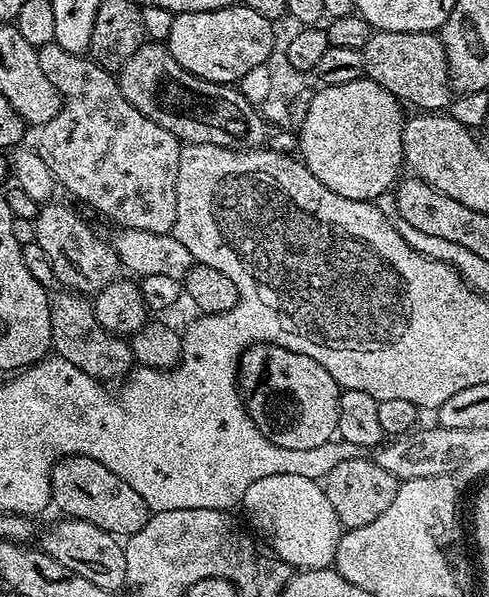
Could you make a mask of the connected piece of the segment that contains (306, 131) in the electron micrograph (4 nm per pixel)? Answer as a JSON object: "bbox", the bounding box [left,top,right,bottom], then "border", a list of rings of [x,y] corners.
{"bbox":[297,77,406,202],"border":[[[366,77],[350,81],[349,84],[319,87],[317,91],[311,98],[300,130],[298,129],[297,143],[301,161],[332,192],[359,202],[377,201],[397,183],[398,174],[404,166],[404,145],[401,144],[401,138],[406,114],[402,112],[403,105],[392,93],[386,92],[380,84],[375,84]]]}

